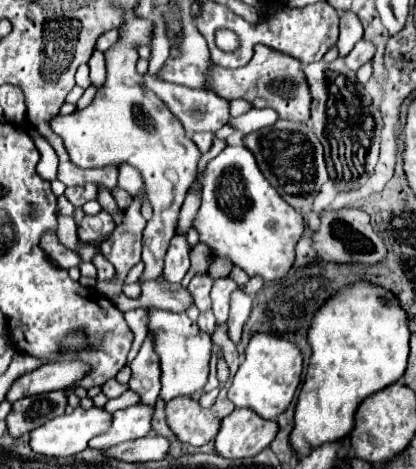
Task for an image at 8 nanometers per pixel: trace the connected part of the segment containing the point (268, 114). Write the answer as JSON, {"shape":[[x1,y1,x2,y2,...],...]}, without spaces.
{"shape":[[252,108,250,112,246,112,246,114,240,116,240,118,230,118,230,124,232,124,238,132,242,132,242,134,246,136,246,134,250,134,250,132,258,132,260,128,266,128,266,126,276,124,278,118,280,118,278,112,272,110,272,108,264,108,264,110]]}

